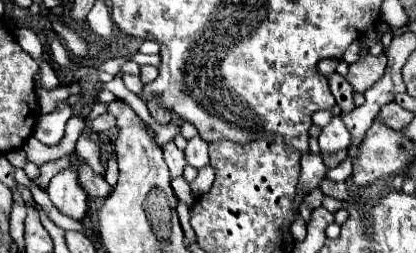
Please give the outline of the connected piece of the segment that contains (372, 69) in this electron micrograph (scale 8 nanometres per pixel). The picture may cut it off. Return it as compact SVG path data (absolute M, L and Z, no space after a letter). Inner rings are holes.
M366 55L362 57L358 63L350 65L348 69L348 83L354 87L354 91L364 93L366 89L370 89L382 75L386 69L386 57L384 55Z

